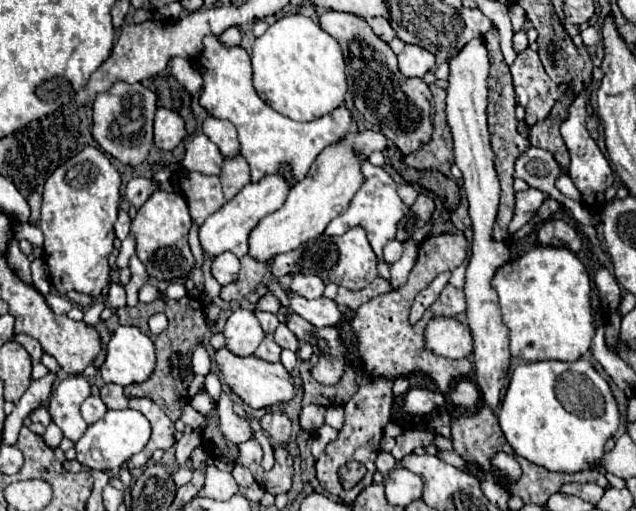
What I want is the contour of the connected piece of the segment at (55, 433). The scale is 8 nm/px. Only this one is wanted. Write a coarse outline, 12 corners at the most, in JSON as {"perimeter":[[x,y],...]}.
{"perimeter":[[55,423],[47,427],[43,439],[49,447],[59,447],[63,433]]}

